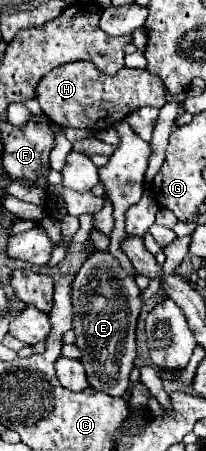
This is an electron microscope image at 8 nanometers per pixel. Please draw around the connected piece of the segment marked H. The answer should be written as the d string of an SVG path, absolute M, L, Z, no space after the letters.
M74 61L56 67L38 83L36 99L50 121L60 127L90 129L94 133L112 129L116 123L126 119L132 111L140 107L162 107L166 103L162 81L146 69L124 67L118 75L108 77L98 73L88 61Z

